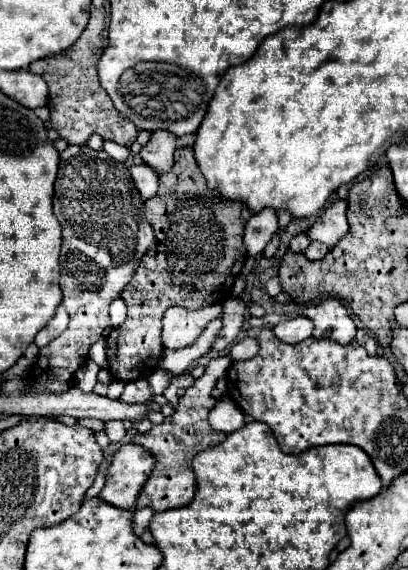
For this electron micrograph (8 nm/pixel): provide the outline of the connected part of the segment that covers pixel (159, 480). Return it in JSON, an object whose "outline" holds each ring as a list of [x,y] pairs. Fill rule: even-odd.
{"outline":[[[229,356],[213,358],[209,362],[205,374],[201,378],[197,378],[191,388],[185,390],[185,394],[181,396],[181,402],[177,406],[177,412],[171,418],[165,418],[159,426],[153,426],[145,434],[135,434],[133,436],[133,442],[145,446],[147,450],[151,450],[157,456],[155,470],[149,476],[149,482],[143,486],[135,508],[151,506],[155,512],[163,512],[163,510],[187,506],[193,500],[193,496],[197,492],[197,480],[195,480],[195,472],[193,472],[193,466],[191,466],[195,454],[199,454],[201,450],[207,450],[215,444],[221,444],[227,438],[225,432],[217,432],[209,426],[207,416],[215,408],[215,404],[221,402],[221,398],[213,398],[211,392],[217,384],[219,376],[227,374],[229,366],[231,366]]]}

